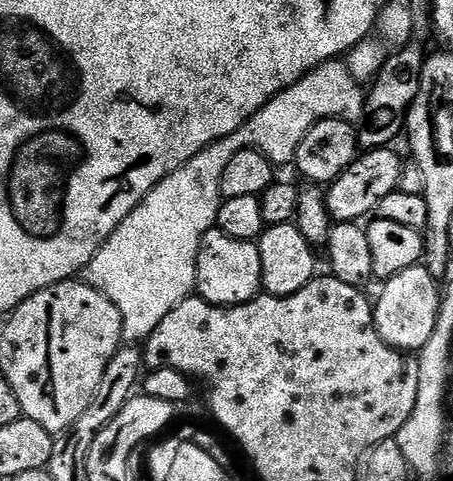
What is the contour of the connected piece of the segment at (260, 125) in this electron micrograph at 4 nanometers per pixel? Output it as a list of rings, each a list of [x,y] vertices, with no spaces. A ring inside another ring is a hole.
[[[336,60],[318,66],[297,84],[285,88],[265,108],[261,108],[237,132],[209,144],[193,160],[189,160],[177,172],[165,176],[121,220],[109,240],[89,260],[85,281],[101,292],[121,312],[123,342],[146,343],[147,337],[181,304],[192,297],[195,289],[197,252],[205,232],[219,221],[219,204],[223,198],[221,176],[225,164],[242,150],[262,150],[276,167],[294,163],[295,153],[305,140],[305,132],[326,118],[340,118],[352,124],[363,121],[363,109],[367,99],[361,83],[352,76],[346,61]]]

